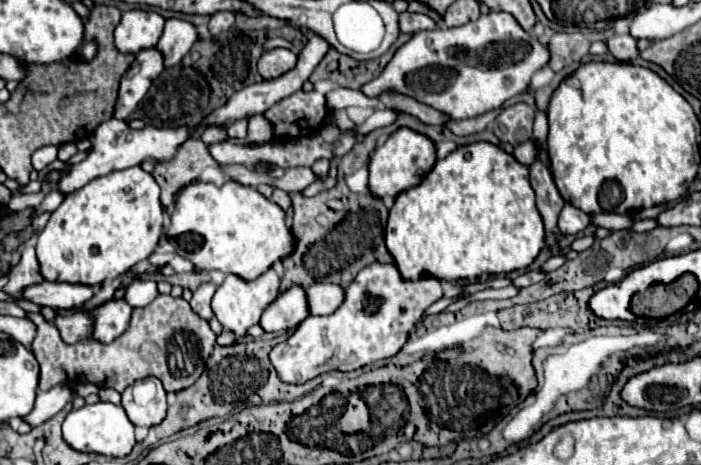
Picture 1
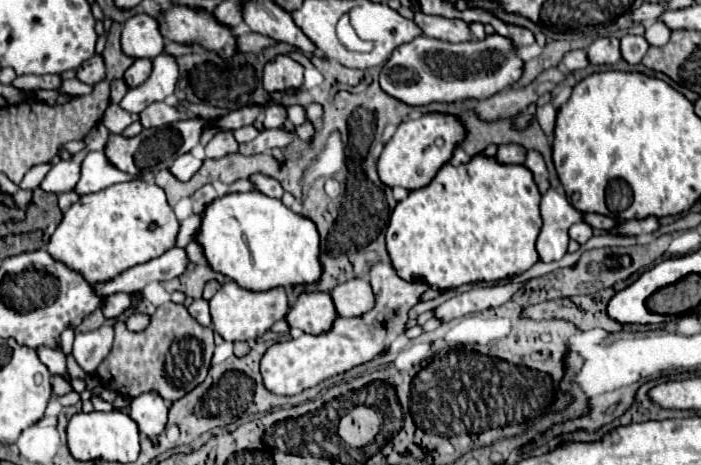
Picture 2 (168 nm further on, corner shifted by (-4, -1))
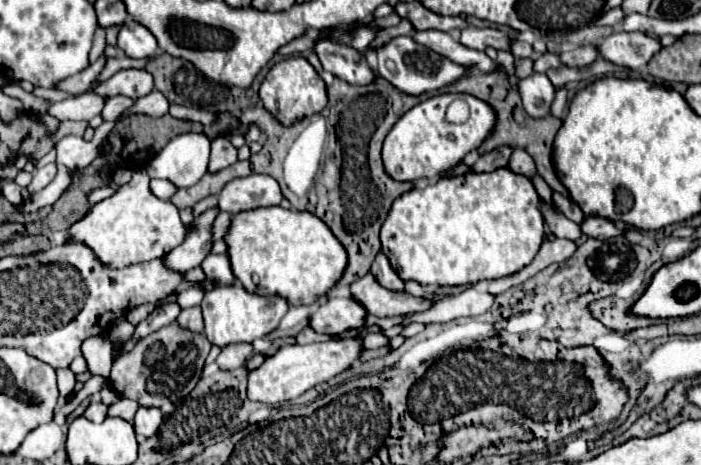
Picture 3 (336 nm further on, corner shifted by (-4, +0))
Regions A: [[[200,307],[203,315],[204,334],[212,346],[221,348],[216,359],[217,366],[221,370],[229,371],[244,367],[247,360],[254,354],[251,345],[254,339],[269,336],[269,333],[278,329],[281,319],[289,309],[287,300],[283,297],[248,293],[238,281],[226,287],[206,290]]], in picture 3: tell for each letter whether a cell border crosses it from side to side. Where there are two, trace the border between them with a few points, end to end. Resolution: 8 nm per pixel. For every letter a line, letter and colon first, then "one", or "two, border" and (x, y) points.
A: two, border (250, 344), (248, 342), (235, 342), (221, 348)

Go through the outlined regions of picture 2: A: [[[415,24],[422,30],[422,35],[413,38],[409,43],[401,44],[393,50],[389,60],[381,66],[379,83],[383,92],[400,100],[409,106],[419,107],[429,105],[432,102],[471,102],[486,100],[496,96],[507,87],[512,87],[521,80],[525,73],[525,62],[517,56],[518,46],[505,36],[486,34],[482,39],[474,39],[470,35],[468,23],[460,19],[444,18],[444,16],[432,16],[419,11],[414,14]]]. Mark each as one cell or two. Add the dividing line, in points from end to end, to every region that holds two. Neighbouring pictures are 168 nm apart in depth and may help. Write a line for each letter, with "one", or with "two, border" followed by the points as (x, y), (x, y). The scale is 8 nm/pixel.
A: two, border (422, 35), (445, 39), (449, 42), (459, 42), (472, 38)

